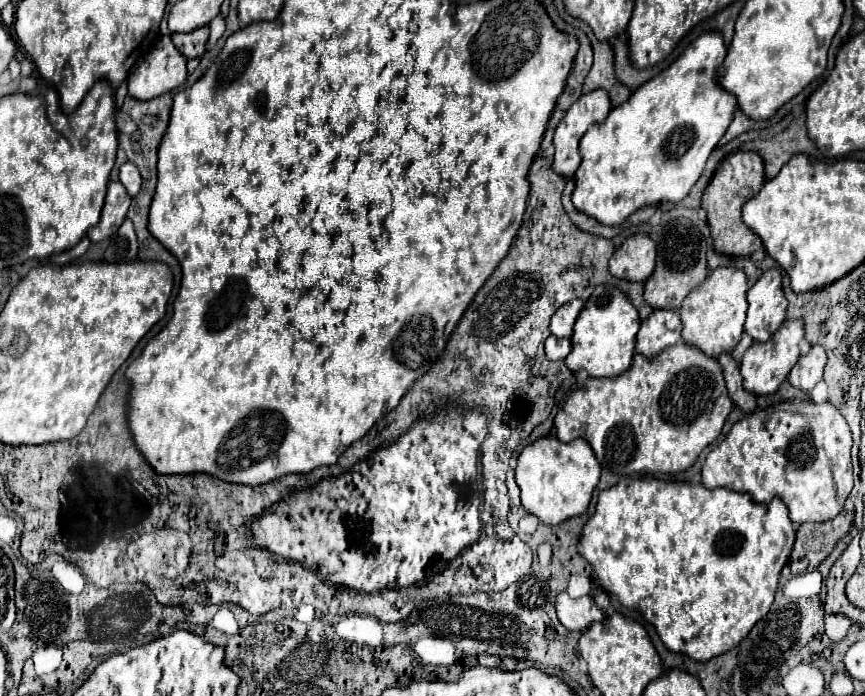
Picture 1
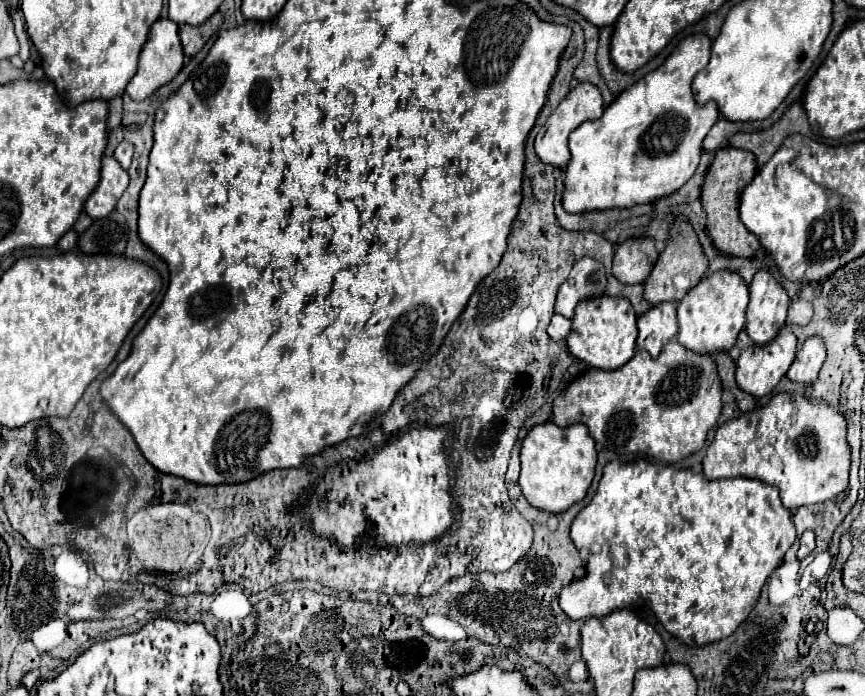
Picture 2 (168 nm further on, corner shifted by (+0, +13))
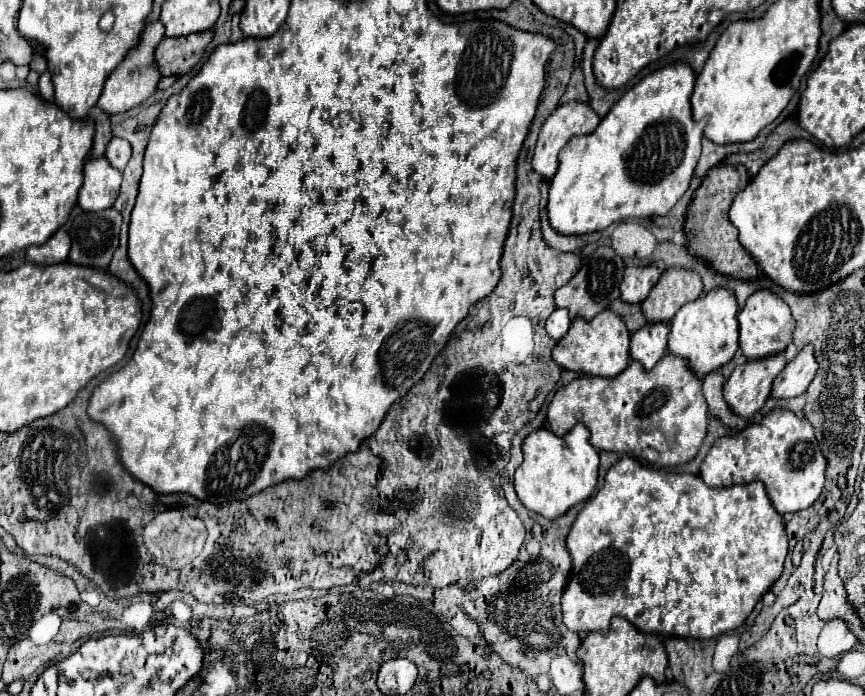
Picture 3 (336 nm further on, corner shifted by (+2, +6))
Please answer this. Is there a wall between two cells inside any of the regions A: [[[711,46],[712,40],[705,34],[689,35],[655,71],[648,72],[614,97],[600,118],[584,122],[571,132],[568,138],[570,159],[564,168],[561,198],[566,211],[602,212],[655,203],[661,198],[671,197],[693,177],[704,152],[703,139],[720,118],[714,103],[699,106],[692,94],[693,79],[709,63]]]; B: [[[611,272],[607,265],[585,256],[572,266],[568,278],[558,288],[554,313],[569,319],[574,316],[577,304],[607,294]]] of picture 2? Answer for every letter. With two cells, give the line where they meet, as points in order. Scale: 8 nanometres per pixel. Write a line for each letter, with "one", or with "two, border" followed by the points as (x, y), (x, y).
A: one
B: one

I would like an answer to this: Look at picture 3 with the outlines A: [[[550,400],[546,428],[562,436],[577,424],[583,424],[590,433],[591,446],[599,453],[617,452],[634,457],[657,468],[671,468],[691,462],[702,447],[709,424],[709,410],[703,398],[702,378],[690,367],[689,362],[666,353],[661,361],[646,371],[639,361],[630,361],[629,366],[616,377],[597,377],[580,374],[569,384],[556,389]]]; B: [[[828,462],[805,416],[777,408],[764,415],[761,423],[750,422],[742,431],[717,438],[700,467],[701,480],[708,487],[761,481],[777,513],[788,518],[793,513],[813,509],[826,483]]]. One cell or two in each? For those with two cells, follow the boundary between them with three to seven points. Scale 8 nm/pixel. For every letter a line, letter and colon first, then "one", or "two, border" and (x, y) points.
A: one
B: one

